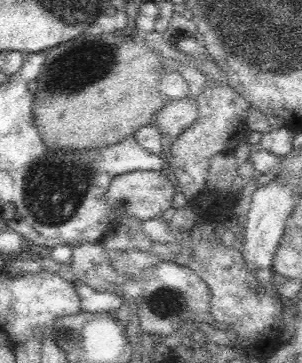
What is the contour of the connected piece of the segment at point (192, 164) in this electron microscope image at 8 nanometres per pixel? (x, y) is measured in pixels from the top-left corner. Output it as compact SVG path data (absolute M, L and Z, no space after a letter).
M209 73L203 74L207 81L201 95L195 98L197 119L173 141L169 151L169 172L174 177L177 189L184 193L189 202L206 189L211 160L217 154L233 152L239 142L245 141L251 132L245 122L249 102L237 94L235 89L226 85L223 79L217 81L209 76Z

